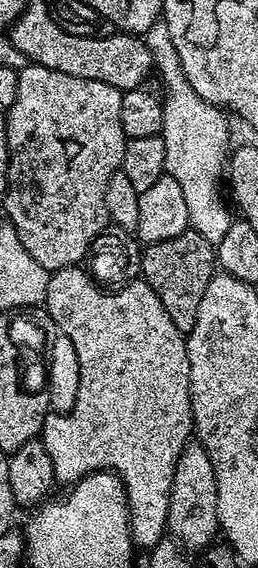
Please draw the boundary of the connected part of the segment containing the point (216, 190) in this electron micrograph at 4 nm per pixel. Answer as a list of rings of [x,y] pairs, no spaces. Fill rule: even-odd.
[[[159,20],[152,24],[152,28],[148,28],[144,35],[144,41],[152,52],[157,73],[162,73],[160,94],[164,108],[164,124],[161,136],[164,140],[166,173],[170,174],[172,180],[176,180],[176,184],[180,184],[184,191],[190,229],[200,232],[204,240],[217,244],[224,240],[232,221],[231,207],[228,202],[226,207],[226,202],[222,199],[224,167],[231,149],[230,130],[226,127],[227,115],[219,107],[196,96],[196,88],[188,84],[188,76],[184,76],[180,55],[176,53],[176,44],[172,44],[172,36],[168,33],[166,22]]]

